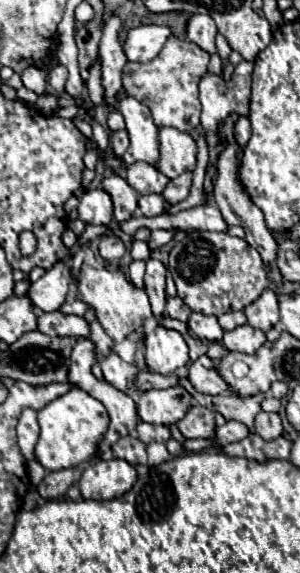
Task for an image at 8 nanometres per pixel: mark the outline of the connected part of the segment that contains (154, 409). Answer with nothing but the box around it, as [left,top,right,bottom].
[136,387,192,425]

